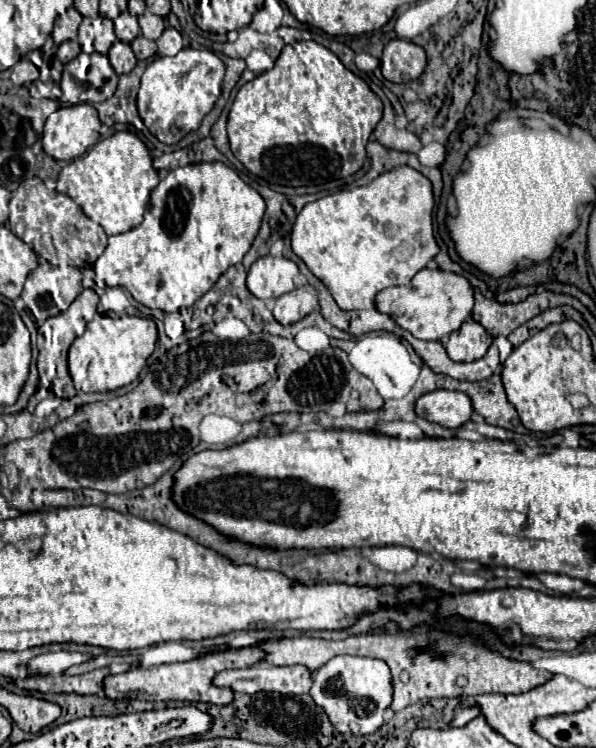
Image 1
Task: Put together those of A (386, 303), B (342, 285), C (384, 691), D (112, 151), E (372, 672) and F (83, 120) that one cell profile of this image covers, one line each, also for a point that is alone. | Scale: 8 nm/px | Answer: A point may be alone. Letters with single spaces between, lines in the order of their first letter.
A
B
C E
D
F

